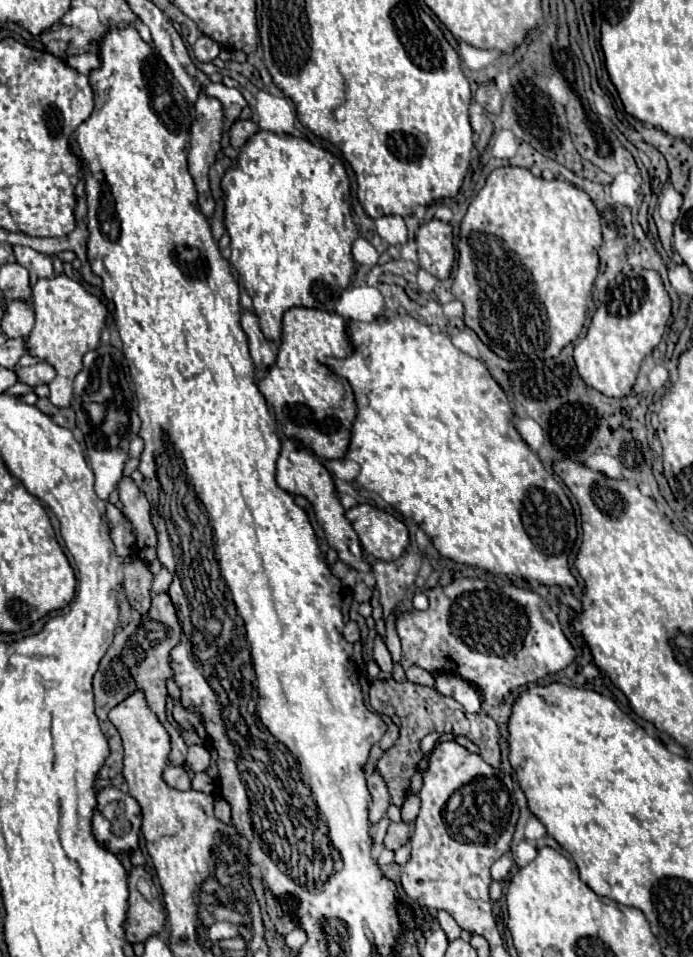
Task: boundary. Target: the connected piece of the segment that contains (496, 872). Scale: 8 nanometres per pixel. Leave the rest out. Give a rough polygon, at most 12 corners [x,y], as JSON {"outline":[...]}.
{"outline":[[511,854],[491,866],[493,880],[505,880],[513,868]]}

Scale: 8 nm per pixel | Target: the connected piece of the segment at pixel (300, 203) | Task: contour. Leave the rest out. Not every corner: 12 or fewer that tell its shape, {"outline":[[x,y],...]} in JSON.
{"outline":[[259,130],[221,180],[267,340],[355,272],[339,158]]}

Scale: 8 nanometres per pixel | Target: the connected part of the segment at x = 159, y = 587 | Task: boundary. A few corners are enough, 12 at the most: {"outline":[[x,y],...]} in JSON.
{"outline":[[161,568],[151,591],[167,592],[173,574]]}

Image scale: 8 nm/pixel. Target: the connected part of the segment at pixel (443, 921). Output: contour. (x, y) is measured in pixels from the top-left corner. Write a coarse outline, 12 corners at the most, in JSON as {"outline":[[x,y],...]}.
{"outline":[[439,910],[437,920],[447,932],[449,940],[461,936],[459,924],[447,914]]}

